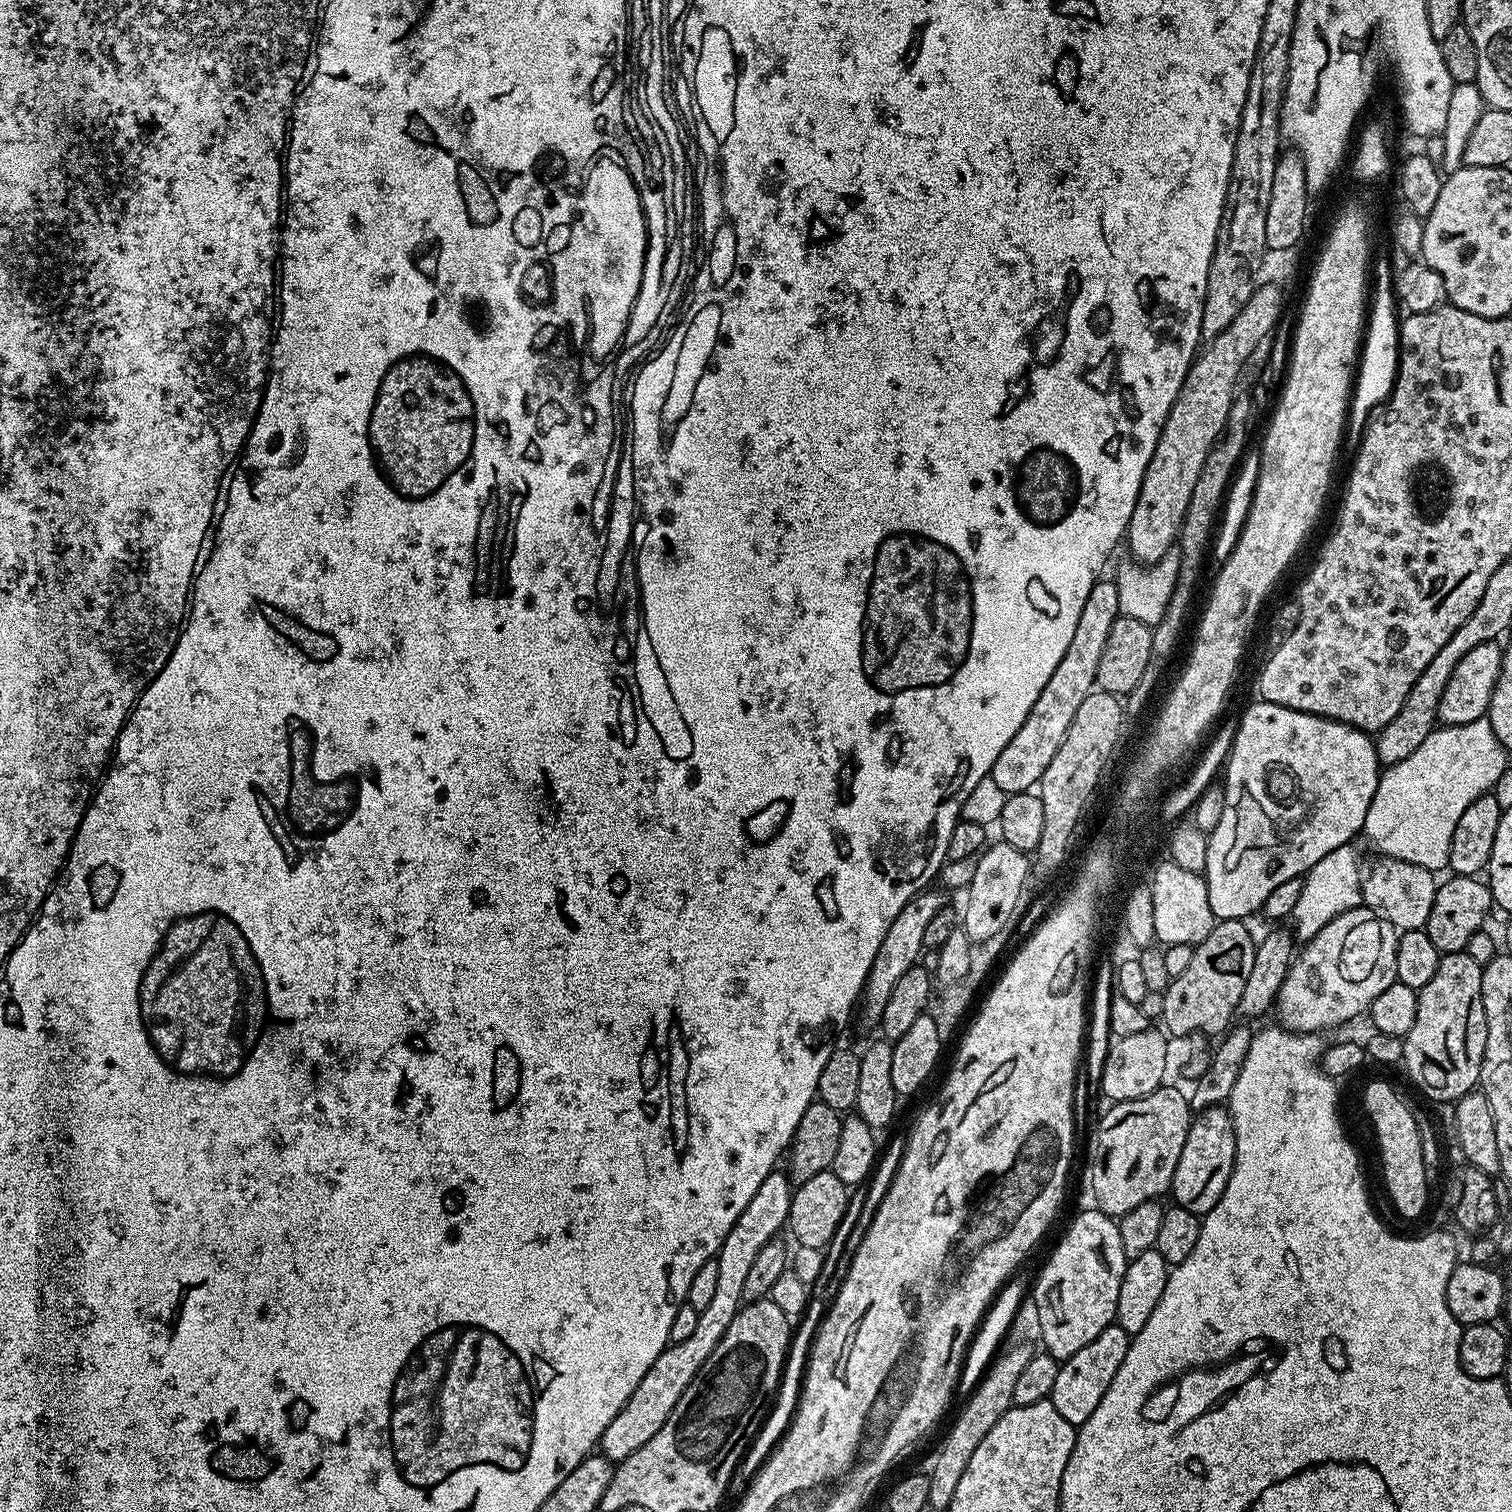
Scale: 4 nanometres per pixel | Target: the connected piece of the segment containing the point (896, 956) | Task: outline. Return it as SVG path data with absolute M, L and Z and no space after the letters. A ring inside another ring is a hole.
M925 890L917 892L916 897L890 922L890 930L882 938L882 946L878 946L878 954L874 954L874 962L870 966L870 974L864 983L864 991L860 993L858 1001L858 1016L860 1012L860 1024L864 1028L875 1029L882 1018L882 1010L886 1010L886 1002L890 998L894 985L898 983L898 978L906 974L906 970L917 967L921 959L921 953L924 952L924 935L926 926L933 920L934 914L946 906L946 900L939 896L939 891Z

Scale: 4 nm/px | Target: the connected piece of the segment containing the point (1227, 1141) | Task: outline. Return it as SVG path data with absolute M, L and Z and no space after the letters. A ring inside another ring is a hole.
M1227 1107L1208 1108L1199 1113L1186 1134L1186 1146L1182 1146L1182 1158L1178 1158L1178 1166L1174 1170L1170 1185L1170 1196L1176 1199L1173 1201L1195 1216L1204 1217L1216 1205L1218 1198L1222 1198L1226 1182L1230 1182L1235 1153L1234 1122Z

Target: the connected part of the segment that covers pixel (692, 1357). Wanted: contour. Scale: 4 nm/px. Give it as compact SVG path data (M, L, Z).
M773 1170L764 1179L762 1186L754 1190L754 1198L746 1202L746 1210L738 1214L738 1222L730 1226L730 1234L726 1234L720 1251L714 1257L718 1266L716 1292L712 1301L707 1304L706 1310L700 1312L694 1334L690 1334L690 1338L686 1338L686 1342L681 1344L669 1343L664 1352L658 1354L654 1366L646 1370L646 1378L638 1382L626 1406L618 1410L614 1422L610 1422L610 1426L606 1426L602 1434L598 1448L605 1458L613 1462L630 1458L634 1450L642 1450L642 1446L646 1446L646 1442L650 1442L650 1438L654 1438L654 1434L658 1434L658 1430L666 1426L666 1418L670 1418L674 1406L678 1406L678 1398L682 1398L686 1386L690 1386L690 1382L696 1377L706 1358L710 1358L714 1346L722 1342L726 1326L734 1322L737 1312L740 1311L744 1300L742 1285L746 1283L752 1264L758 1259L758 1250L762 1250L766 1242L777 1239L781 1235L780 1228L782 1232L787 1225L793 1191L794 1185L784 1170Z

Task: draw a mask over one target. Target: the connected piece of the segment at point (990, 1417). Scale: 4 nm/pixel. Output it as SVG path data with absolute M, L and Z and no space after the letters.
M1020 1344L1017 1348L1006 1348L987 1365L989 1368L984 1381L973 1390L972 1397L961 1406L960 1413L957 1414L956 1421L953 1422L952 1429L949 1430L948 1437L945 1438L944 1445L941 1446L940 1453L932 1464L929 1509L947 1510L954 1498L954 1490L962 1478L962 1473L966 1470L974 1450L978 1450L978 1442L982 1442L982 1438L990 1434L994 1422L998 1422L998 1418L1002 1418L1002 1414L1006 1414L1006 1410L1013 1407L1014 1385L1018 1382L1022 1370L1030 1363L1034 1348L1028 1344Z

